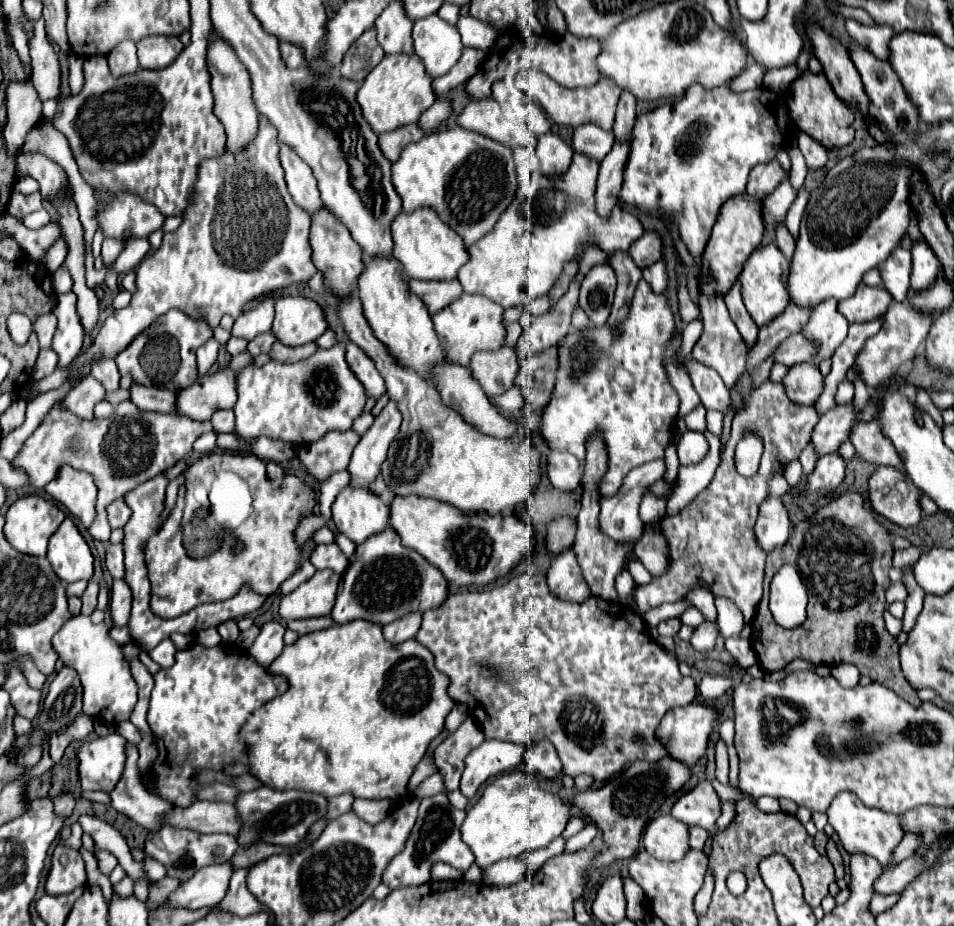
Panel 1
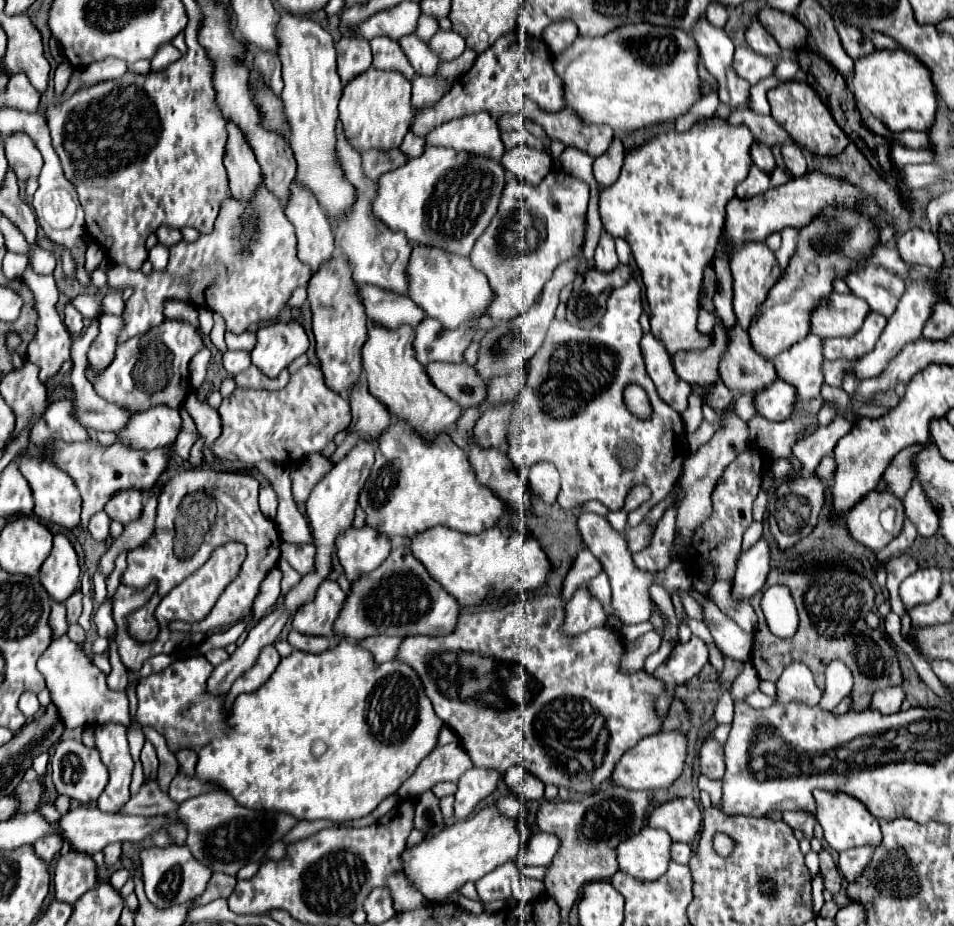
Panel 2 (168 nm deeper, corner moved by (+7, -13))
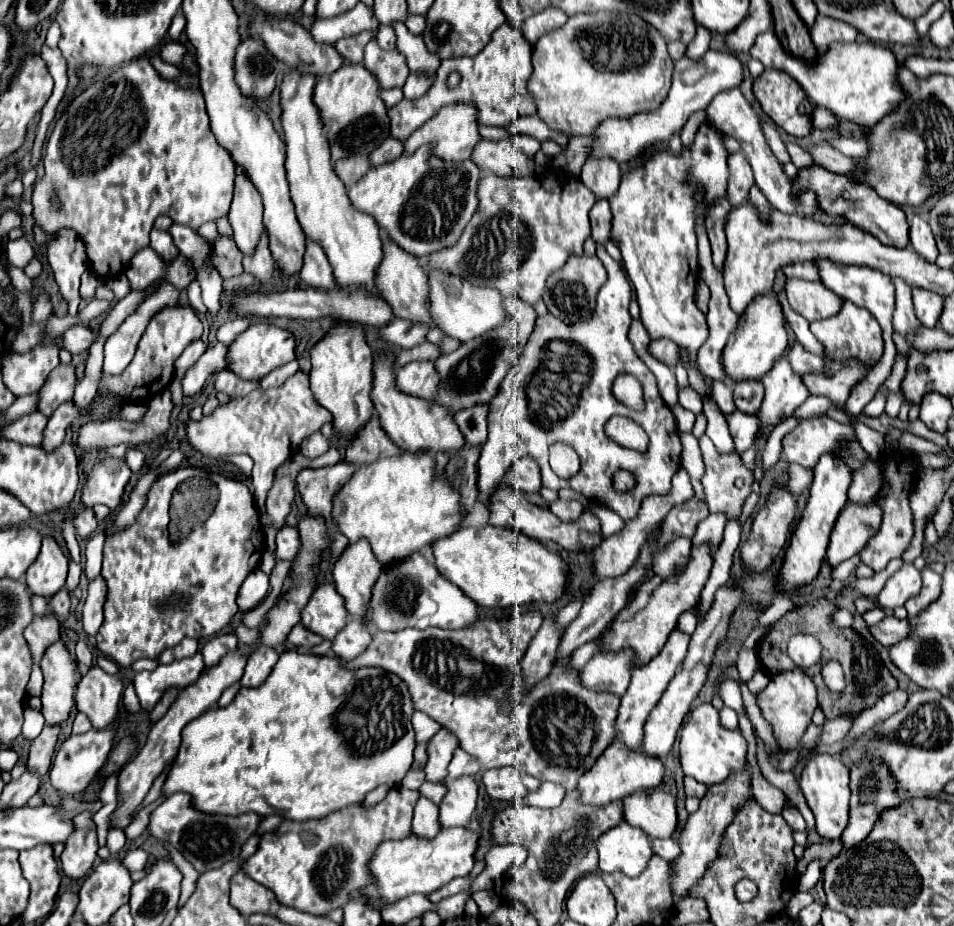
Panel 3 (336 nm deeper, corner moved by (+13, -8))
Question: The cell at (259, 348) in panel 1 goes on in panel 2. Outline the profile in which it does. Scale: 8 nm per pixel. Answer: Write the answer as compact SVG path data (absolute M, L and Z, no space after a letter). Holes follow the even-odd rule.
M225 351L223 353L223 367L227 369L229 375L237 375L241 371L245 371L247 367L251 367L251 361L249 361L249 353L247 351Z

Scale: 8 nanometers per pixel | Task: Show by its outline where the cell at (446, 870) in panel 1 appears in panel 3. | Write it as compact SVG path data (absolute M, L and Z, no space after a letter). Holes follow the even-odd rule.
M421 796L413 811L411 832L420 837L434 838L441 830L441 824L437 818L439 818L439 808L431 804L431 800Z

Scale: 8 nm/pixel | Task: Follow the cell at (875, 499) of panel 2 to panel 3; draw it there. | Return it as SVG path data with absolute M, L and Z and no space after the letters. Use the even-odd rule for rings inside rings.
M873 502L865 506L847 504L835 520L825 562L835 568L839 562L855 556L859 548L863 548L867 540L879 530L879 522L881 510Z

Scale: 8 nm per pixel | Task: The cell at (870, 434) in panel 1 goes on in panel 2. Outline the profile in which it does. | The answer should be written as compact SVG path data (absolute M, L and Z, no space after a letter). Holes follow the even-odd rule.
M911 445L909 449L903 449L895 459L889 463L883 481L887 483L887 491L893 493L895 497L903 499L911 486L911 481L915 476L913 471L913 453L923 445Z

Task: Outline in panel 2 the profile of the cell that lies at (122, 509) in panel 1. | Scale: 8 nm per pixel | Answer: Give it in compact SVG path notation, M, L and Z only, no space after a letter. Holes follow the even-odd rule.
M95 513L89 521L89 533L93 535L93 539L97 541L105 541L109 537L109 523L111 519L107 517L107 513Z

